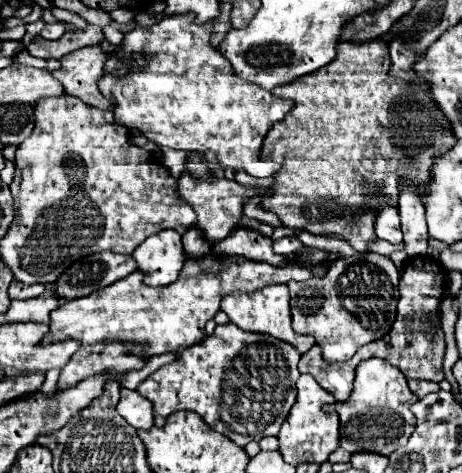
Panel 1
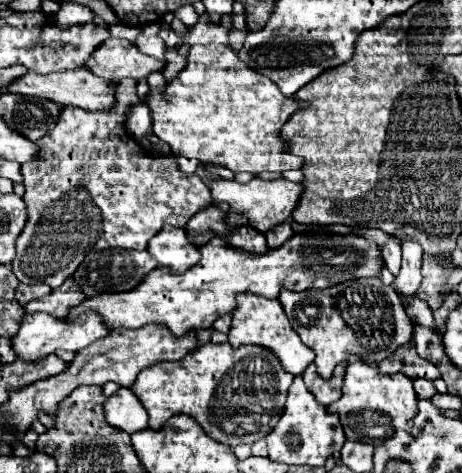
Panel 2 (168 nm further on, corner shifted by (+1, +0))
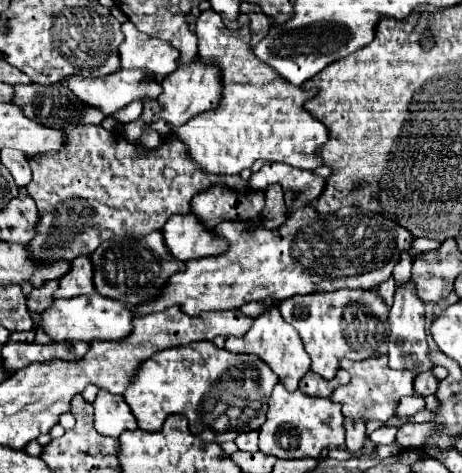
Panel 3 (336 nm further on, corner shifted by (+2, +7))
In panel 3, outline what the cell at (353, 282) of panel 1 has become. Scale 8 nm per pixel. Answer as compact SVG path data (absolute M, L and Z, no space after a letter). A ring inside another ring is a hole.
M377 289L359 291L333 291L333 293L309 293L289 297L279 303L283 319L291 323L303 339L305 351L311 357L311 371L323 379L335 377L339 359L347 357L351 361L363 361L367 357L387 355L387 313L389 307L377 293Z

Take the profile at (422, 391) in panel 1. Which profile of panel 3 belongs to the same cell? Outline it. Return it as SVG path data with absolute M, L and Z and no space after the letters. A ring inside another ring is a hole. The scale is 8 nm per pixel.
M431 371L419 373L415 377L415 393L417 395L433 395L437 391L437 379L433 377Z

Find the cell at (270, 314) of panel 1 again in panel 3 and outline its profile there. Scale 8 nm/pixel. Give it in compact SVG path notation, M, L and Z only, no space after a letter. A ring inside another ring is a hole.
M267 303L267 311L253 319L249 333L245 333L243 337L227 337L225 349L231 353L255 353L275 371L275 375L281 379L281 383L289 391L297 389L301 377L309 371L309 365L311 365L311 359L303 349L303 343L299 341L299 333L295 333L295 329L287 325L287 321L283 321L279 309L273 303Z

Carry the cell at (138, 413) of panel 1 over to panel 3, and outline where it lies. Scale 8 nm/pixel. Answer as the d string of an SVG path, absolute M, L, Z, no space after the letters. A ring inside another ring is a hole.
M99 389L93 407L95 407L95 429L103 435L119 437L123 431L137 427L135 415L131 413L123 395L113 395L107 393L105 389Z

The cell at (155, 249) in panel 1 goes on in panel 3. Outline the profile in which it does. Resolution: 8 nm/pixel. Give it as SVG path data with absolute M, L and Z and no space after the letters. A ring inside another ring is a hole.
M193 213L173 215L161 229L163 241L171 255L179 261L201 259L209 255L221 255L227 251L227 243L215 233L207 231Z

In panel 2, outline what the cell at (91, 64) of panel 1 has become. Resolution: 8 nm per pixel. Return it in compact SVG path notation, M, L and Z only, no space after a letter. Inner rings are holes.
M126 38L106 40L92 60L88 60L88 70L104 80L122 80L122 78L148 78L152 72L164 70L166 62L142 54Z

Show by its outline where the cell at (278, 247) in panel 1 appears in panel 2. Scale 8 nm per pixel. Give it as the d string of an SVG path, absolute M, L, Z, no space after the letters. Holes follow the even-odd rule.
M282 224L282 226L274 228L274 230L270 230L270 232L266 234L268 248L276 248L276 246L280 246L282 242L290 240L290 238L292 238L292 234L294 234L294 230L292 230L292 226L290 226L290 224Z

